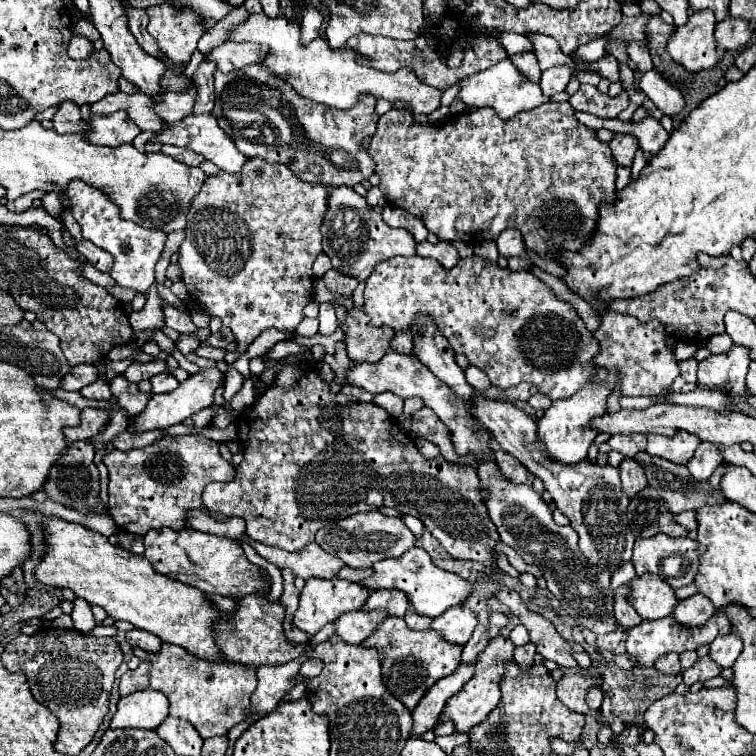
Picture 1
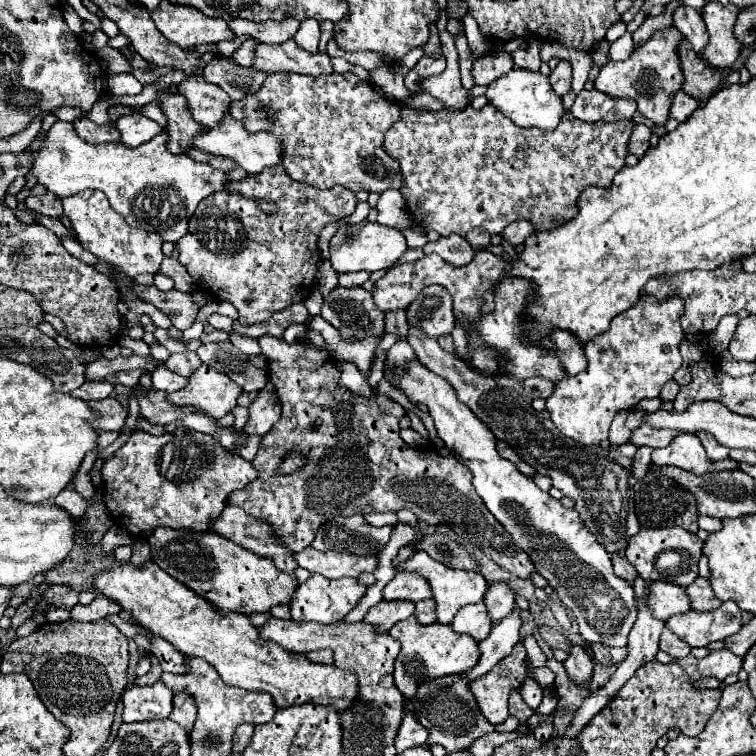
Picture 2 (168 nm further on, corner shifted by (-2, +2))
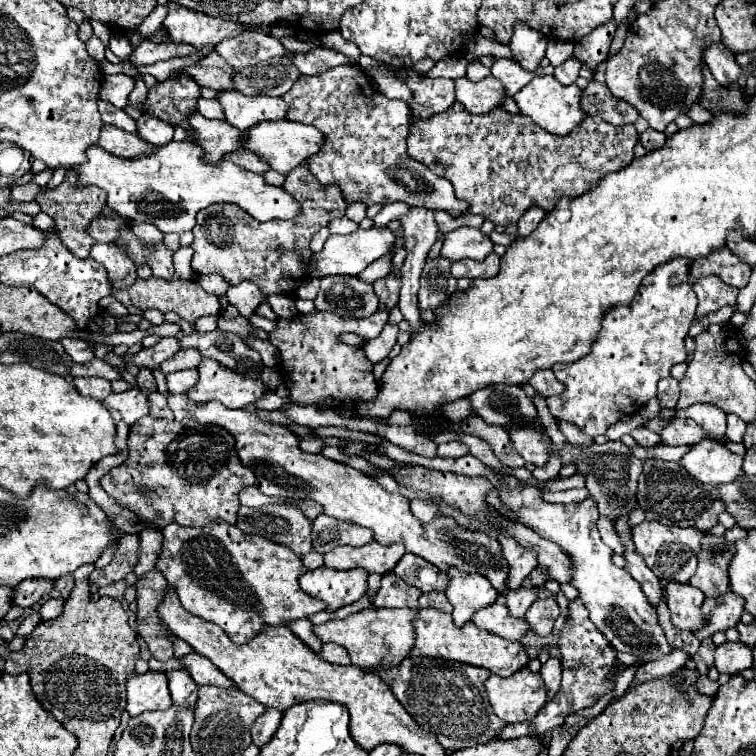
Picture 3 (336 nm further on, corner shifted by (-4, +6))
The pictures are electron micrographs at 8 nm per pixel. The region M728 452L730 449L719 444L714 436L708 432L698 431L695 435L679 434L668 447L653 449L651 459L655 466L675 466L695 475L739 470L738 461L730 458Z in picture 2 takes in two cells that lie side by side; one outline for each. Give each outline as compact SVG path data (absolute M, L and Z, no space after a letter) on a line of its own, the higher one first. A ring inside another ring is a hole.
M698 431L695 433L700 439L700 443L704 446L706 451L706 455L708 455L709 460L714 462L719 462L720 460L724 460L729 458L728 452L730 449L722 446L722 444L718 443L718 440L714 438L714 436L709 435L708 432Z
M689 433L679 434L668 447L653 449L651 459L655 466L675 466L695 475L739 470L738 461L730 457L719 462L709 460L698 436Z

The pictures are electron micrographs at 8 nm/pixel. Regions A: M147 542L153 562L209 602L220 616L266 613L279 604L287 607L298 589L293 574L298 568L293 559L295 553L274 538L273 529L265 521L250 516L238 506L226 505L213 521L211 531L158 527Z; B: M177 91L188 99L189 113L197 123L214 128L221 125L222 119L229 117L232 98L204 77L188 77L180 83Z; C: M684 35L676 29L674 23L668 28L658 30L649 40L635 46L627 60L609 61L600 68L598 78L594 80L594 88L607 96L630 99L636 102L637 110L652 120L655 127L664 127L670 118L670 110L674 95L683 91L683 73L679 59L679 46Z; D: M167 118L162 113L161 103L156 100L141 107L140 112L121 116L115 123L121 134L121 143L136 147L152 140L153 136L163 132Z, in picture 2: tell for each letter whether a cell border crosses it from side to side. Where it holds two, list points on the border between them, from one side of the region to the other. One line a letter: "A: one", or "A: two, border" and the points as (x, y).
A: two, border (211, 531), (220, 533), (257, 555), (270, 558), (279, 569), (292, 573)
B: one
C: one
D: two, border (140, 113), (153, 119), (163, 129)

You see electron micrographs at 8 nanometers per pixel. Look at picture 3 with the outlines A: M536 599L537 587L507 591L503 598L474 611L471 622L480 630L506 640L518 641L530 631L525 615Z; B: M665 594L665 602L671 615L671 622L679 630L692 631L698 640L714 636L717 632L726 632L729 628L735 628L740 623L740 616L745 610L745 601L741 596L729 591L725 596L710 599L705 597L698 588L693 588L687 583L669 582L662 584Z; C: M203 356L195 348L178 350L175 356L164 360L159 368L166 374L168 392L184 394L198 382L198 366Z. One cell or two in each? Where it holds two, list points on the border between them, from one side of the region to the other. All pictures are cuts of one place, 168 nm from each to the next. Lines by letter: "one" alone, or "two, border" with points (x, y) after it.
A: two, border (503, 597), (508, 613), (515, 618), (524, 619)
B: two, border (705, 597), (700, 604), (700, 611), (705, 617), (705, 621), (692, 631)
C: two, border (196, 369), (186, 368), (166, 374)

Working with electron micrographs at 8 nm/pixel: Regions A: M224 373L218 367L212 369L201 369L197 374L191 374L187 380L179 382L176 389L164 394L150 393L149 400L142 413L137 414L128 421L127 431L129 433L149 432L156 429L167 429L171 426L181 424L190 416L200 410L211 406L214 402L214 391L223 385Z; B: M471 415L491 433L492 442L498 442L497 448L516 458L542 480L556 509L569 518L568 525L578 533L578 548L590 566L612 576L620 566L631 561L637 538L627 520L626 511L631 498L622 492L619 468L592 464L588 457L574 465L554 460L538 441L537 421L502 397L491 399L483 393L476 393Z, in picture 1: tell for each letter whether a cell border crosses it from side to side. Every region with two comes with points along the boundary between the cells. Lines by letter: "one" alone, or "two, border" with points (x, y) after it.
A: one
B: one

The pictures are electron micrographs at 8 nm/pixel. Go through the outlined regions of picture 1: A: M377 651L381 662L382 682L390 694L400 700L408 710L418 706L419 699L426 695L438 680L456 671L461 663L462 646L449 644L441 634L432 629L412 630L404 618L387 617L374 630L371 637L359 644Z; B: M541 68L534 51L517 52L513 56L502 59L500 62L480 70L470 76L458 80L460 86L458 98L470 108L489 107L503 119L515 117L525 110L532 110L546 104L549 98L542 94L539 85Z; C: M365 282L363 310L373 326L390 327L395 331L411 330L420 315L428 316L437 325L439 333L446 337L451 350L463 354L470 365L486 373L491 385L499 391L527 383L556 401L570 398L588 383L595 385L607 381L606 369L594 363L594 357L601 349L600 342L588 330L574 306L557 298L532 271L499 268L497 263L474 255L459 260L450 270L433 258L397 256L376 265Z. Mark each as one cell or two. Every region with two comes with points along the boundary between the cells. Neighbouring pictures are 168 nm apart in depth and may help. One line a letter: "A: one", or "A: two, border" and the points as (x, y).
A: one
B: two, border (509, 57), (509, 61), (524, 76), (538, 83)
C: one

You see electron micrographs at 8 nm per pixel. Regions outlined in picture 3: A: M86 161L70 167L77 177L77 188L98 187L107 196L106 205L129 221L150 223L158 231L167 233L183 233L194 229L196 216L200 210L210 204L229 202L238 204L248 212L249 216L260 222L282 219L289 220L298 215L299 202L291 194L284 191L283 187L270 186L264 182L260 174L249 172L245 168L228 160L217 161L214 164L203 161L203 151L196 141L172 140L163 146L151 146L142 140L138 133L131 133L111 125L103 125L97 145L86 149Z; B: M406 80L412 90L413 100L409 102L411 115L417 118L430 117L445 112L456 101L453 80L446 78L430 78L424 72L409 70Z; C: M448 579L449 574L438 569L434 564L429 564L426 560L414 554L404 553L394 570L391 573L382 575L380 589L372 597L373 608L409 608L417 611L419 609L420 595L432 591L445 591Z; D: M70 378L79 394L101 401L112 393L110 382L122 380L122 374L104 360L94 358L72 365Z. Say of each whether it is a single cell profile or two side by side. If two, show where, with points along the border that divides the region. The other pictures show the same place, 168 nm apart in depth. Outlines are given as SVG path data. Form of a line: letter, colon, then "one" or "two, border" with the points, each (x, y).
A: two, border (96, 145), (114, 155), (126, 158), (151, 152), (154, 146)
B: one
C: two, border (391, 573), (394, 573), (406, 583), (414, 585), (423, 592)
D: two, border (71, 378), (73, 376), (98, 376), (110, 381)

